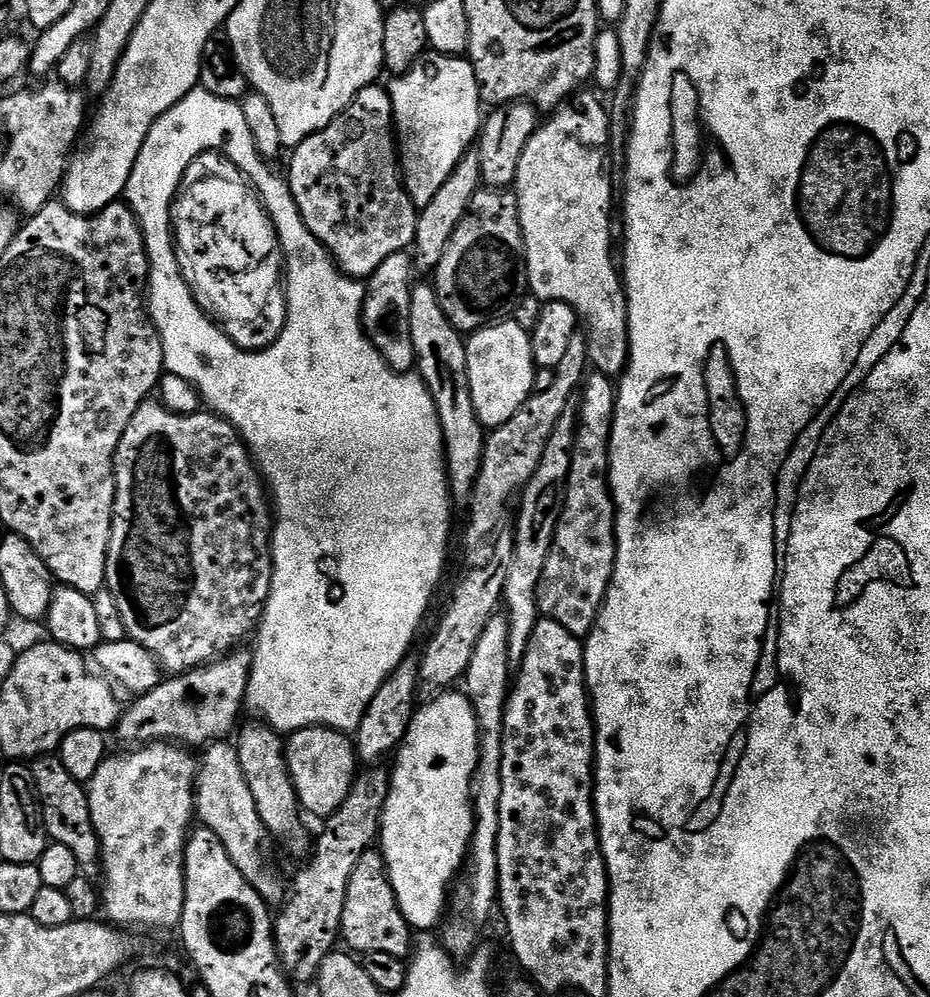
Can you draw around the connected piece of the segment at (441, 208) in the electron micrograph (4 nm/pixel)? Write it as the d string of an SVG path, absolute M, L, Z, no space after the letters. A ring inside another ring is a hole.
M475 150L467 152L450 170L450 178L442 182L438 194L430 201L430 206L419 209L416 217L416 243L414 245L414 264L428 274L435 273L438 262L442 262L442 254L462 218L468 215L468 207L474 198L474 194L482 187L482 162L478 162L478 154Z

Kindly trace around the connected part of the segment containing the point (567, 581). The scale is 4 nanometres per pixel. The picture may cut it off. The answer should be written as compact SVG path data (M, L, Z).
M592 370L585 375L578 389L578 411L576 413L576 441L570 458L570 474L568 475L568 485L564 491L564 508L558 518L558 526L554 530L554 542L550 546L550 554L546 554L546 566L542 566L542 578L538 582L536 591L536 604L540 607L541 617L558 622L558 626L566 626L570 634L587 638L592 633L594 622L598 618L600 608L604 604L604 595L608 593L608 583L612 580L612 571L616 561L616 502L612 499L612 486L608 482L608 455L612 445L612 416L616 412L616 390L617 385L613 377Z

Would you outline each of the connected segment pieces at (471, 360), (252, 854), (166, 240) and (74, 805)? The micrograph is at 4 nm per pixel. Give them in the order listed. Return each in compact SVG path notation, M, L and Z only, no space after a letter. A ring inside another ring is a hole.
M511 318L487 324L467 337L466 370L470 398L478 422L485 430L502 426L502 422L510 422L510 418L518 414L518 406L522 406L533 393L536 369L529 329L518 326Z
M217 742L207 745L203 752L204 757L199 757L198 771L194 776L195 815L199 823L218 834L218 842L222 842L222 846L226 846L226 854L230 854L230 862L238 866L240 873L251 882L265 904L283 905L286 884L280 881L279 874L272 869L267 844L270 837L258 814L258 806L254 806L254 794L250 794L250 786L246 786L235 747L228 742Z
M195 87L192 93L186 98L182 98L174 107L172 107L166 114L162 114L154 122L154 126L148 132L146 142L142 146L142 150L138 154L138 158L134 162L134 170L130 174L130 182L128 183L128 191L126 193L126 203L132 209L132 213L136 215L136 219L140 222L140 229L144 235L144 254L148 257L148 279L146 281L146 307L148 314L152 318L152 325L155 326L157 334L160 335L162 342L162 354L164 355L164 370L170 374L178 374L178 378L182 378L191 384L196 389L201 401L216 415L221 416L223 420L228 420L236 428L236 433L242 437L245 444L248 446L248 453L256 462L256 467L260 470L260 475L264 477L264 482L267 491L270 493L270 504L274 509L274 519L272 522L272 581L270 582L270 592L268 594L268 601L264 603L264 612L260 616L258 631L255 633L254 641L256 640L256 648L252 652L252 668L248 672L248 693L246 695L246 708L247 711L252 711L253 717L259 718L263 723L269 724L275 732L281 734L291 734L302 730L303 728L332 728L336 732L343 732L345 734L355 734L358 726L362 722L362 714L366 714L366 706L370 706L370 702L374 698L374 694L378 694L378 690L382 686L382 682L392 673L395 668L404 661L405 656L409 655L412 644L412 639L416 636L416 631L420 628L420 623L424 620L424 615L428 612L428 603L432 600L432 595L436 592L436 586L440 582L440 574L444 570L444 559L448 556L448 534L452 530L452 503L454 497L452 489L448 482L448 469L446 467L446 457L444 454L444 431L440 425L438 418L438 410L434 398L430 394L430 390L424 385L424 379L419 376L415 371L411 372L395 372L389 364L384 361L382 354L378 354L376 347L369 342L367 336L364 334L364 326L362 323L362 313L364 311L364 284L359 279L345 276L343 272L337 268L335 262L332 261L332 255L318 242L318 238L314 238L314 234L310 234L310 230L299 220L286 223L285 221L278 229L277 235L281 242L282 264L286 269L286 295L287 295L287 320L284 324L284 329L277 337L274 343L267 345L263 350L265 352L240 352L240 348L236 344L232 344L232 340L228 336L224 336L225 329L217 326L210 319L207 312L203 311L199 302L188 288L188 284L184 281L184 276L180 273L178 266L178 258L176 257L176 246L174 237L172 235L172 215L168 212L168 196L172 196L172 188L176 188L176 176L180 176L180 168L184 168L184 164L188 164L188 159L191 156L196 156L196 152L200 152L200 148L212 148L212 144L220 144L220 148L228 148L228 152L232 152L232 160L236 160L236 164L240 164L240 168L244 168L244 172L248 172L248 176L252 176L252 180L256 180L256 185L260 185L261 191L265 192L265 199L270 201L271 205L278 207L286 204L287 207L295 207L294 198L288 189L288 181L283 175L276 176L276 172L271 163L265 160L263 156L258 154L258 146L254 146L254 137L250 134L250 130L246 126L246 114L242 114L240 104L235 100L227 100L226 98L218 98L214 94L210 94L205 88Z
M55 755L41 756L30 764L32 787L36 790L36 798L40 802L40 813L44 819L44 828L48 831L48 839L53 844L67 846L78 861L81 873L89 878L101 875L100 840L90 818L88 793L81 781L70 778L66 768Z

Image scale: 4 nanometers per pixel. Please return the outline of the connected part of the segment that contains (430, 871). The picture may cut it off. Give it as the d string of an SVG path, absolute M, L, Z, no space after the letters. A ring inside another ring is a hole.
M445 690L421 703L412 716L404 741L394 753L396 765L390 768L388 797L380 818L378 851L384 856L398 906L413 930L432 930L441 923L450 900L450 889L470 855L474 827L472 775L479 757L480 727L472 704L460 690Z

